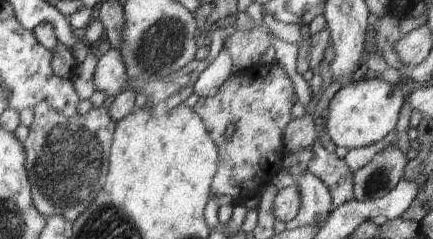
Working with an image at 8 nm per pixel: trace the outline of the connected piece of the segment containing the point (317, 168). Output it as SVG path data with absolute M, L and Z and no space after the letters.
M319 141L312 147L313 158L306 168L329 188L334 207L354 200L354 174L344 160L323 148Z

